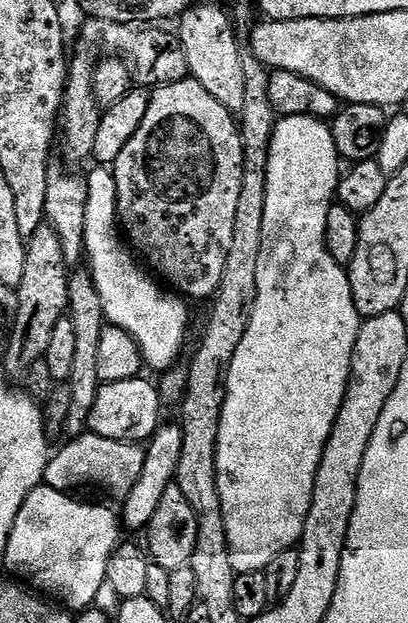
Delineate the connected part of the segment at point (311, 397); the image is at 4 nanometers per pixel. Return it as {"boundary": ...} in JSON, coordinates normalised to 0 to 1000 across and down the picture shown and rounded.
{"boundary":[[[689,188],[679,202],[669,205],[664,239],[654,255],[654,327],[645,339],[645,396],[635,403],[625,493],[615,499],[615,518],[605,518],[605,538],[596,538],[596,551],[586,551],[576,563],[576,576],[566,576],[566,596],[551,623],[551,645],[542,661],[537,705],[532,706],[532,782],[556,852],[561,896],[571,905],[574,921],[645,917],[654,904],[664,904],[664,897],[684,891],[684,884],[716,881],[735,870],[752,839],[752,827],[762,820],[772,762],[782,756],[797,713],[806,708],[816,681],[831,666],[846,629],[855,620],[870,544],[880,538],[890,512],[875,504],[848,427],[821,422],[821,416],[811,416],[806,392],[797,387],[797,372],[806,363],[806,331],[819,327],[826,300],[838,286],[831,278],[828,254],[814,205],[784,188]]]}

